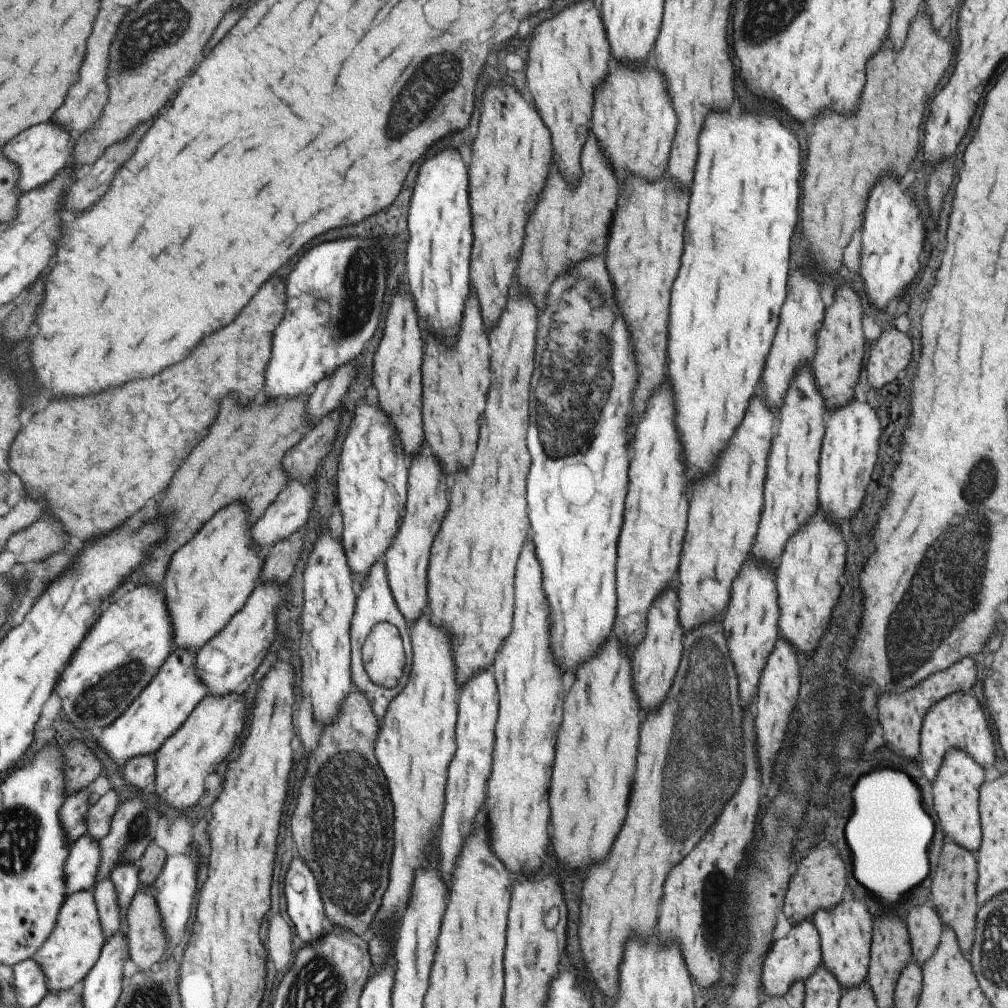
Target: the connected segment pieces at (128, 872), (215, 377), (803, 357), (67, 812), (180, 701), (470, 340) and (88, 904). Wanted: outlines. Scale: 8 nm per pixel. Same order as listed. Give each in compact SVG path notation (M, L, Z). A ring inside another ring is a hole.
M127 861L126 863L114 864L109 876L111 882L114 884L117 904L120 906L119 910L122 912L118 931L121 931L125 935L127 923L124 916L126 915L132 896L138 889L138 863Z
M273 276L273 284L265 282L231 324L205 336L179 364L95 396L51 400L45 410L33 414L31 424L15 436L9 450L9 468L21 478L31 498L47 500L49 510L63 522L69 536L87 540L109 532L111 526L121 526L129 516L141 510L147 500L159 494L161 486L167 486L183 458L207 436L223 396L237 394L237 400L245 404L263 388L263 372L271 356L271 332L277 328L283 312L285 280Z
M793 272L793 274L795 274L795 278L789 278L787 298L779 312L779 326L775 330L769 356L765 360L763 382L761 382L763 400L767 400L767 406L771 408L771 412L779 410L779 404L782 404L781 400L785 396L785 390L791 382L791 376L795 376L795 372L803 364L807 364L807 360L815 354L817 330L821 328L825 312L821 296L819 296L819 286L813 282L813 278L805 278L805 276L801 276L801 272Z
M79 789L69 793L63 801L59 809L59 818L62 829L66 832L66 839L68 843L79 838L86 832L86 812L91 806L87 801L91 791L87 789Z
M173 649L135 700L110 725L97 731L97 742L115 764L154 753L206 695L207 687L196 675L196 652L195 649Z
M471 296L465 302L463 322L453 350L443 350L433 338L425 340L425 356L421 366L421 386L423 386L423 438L427 450L433 452L435 460L443 468L447 488L453 486L453 476L459 468L469 468L471 456L475 452L477 428L483 416L483 402L489 388L489 346L483 332L477 300Z
M75 891L67 895L59 907L55 926L41 948L31 957L47 977L46 992L66 991L79 980L83 980L96 963L103 943L104 938L92 891Z

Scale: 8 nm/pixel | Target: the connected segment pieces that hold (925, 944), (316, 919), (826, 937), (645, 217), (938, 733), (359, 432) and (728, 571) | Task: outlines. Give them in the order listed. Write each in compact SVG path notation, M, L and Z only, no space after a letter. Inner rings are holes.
M925 902L909 910L904 925L910 940L911 960L921 967L937 948L943 924L931 903Z
M293 858L285 876L285 910L304 945L324 935L326 921L318 884L306 862Z
M849 894L832 909L819 909L812 914L811 923L818 932L820 942L821 964L838 980L843 990L856 987L866 978L873 932L872 921L863 903L851 900Z
M629 178L619 192L615 216L609 230L609 244L605 248L605 268L613 284L613 296L630 333L632 356L638 368L635 396L631 398L631 424L627 428L627 442L633 442L637 414L643 414L649 394L663 382L665 344L667 344L667 314L669 290L679 270L679 256L683 246L683 220L687 212L687 194L673 188L667 178L647 184L643 178Z
M959 692L946 696L932 704L925 713L918 738L918 760L925 782L930 783L937 776L945 753L951 749L961 749L987 772L993 770L995 756L993 756L991 732L989 732L983 709L971 693Z
M364 398L355 408L353 424L346 432L339 456L336 503L343 527L340 544L359 590L368 569L383 558L398 531L405 508L408 466L394 426L378 404L373 406Z
M753 398L739 428L719 456L715 472L691 486L687 532L677 572L677 618L683 632L689 632L691 628L707 624L711 620L719 620L729 602L731 582L743 566L757 530L757 518L763 504L761 486L765 476L765 458L769 452L771 428L773 414L759 398Z

